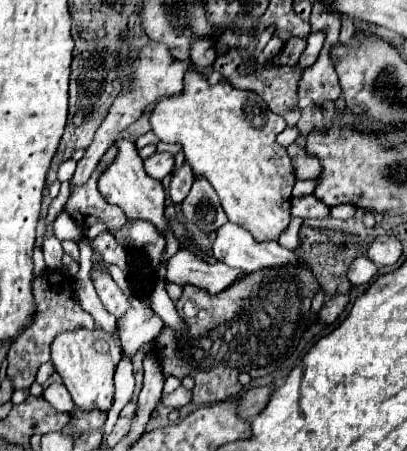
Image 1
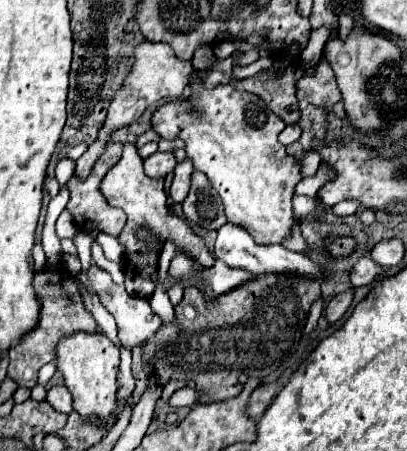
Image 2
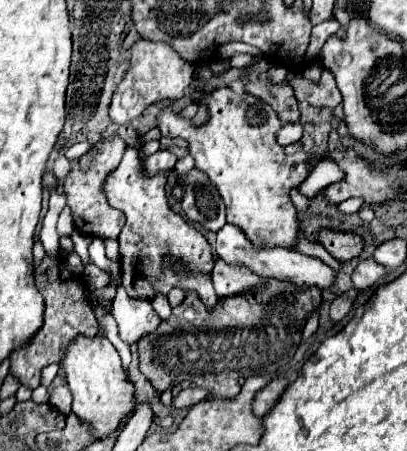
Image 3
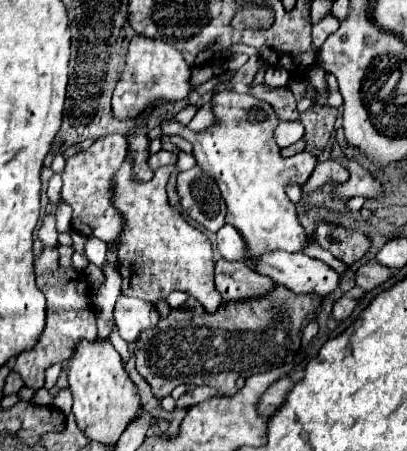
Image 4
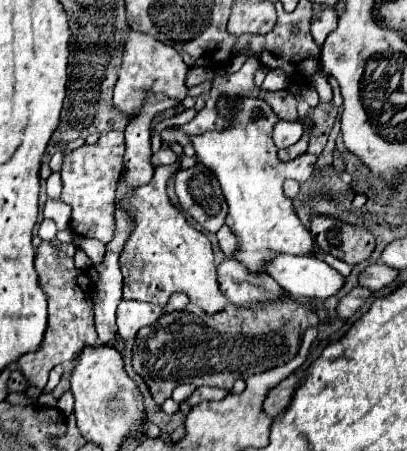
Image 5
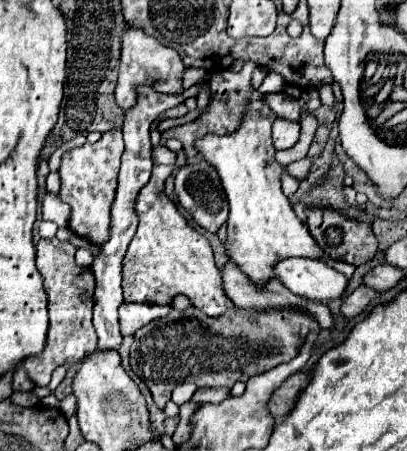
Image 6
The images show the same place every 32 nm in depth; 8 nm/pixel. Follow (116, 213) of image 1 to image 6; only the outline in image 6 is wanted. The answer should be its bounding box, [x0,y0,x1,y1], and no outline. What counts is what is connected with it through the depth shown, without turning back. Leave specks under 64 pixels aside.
[60,128,124,244]

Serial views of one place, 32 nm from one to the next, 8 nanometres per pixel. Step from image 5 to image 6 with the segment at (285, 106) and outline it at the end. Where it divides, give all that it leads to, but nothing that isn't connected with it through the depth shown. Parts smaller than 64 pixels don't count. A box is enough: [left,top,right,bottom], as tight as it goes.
[264,92,300,122]

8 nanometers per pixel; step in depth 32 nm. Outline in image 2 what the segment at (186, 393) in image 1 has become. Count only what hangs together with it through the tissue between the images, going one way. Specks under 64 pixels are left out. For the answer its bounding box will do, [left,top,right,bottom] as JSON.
[168,387,200,408]

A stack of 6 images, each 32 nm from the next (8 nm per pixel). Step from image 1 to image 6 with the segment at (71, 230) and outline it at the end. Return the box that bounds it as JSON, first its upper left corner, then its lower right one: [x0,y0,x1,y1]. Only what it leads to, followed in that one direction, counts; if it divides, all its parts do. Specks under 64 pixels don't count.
[42,192,68,226]

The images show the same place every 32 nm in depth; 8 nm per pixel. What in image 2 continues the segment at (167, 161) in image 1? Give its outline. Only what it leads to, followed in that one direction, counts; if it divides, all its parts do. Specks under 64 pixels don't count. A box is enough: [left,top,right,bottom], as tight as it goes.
[144,152,176,176]

